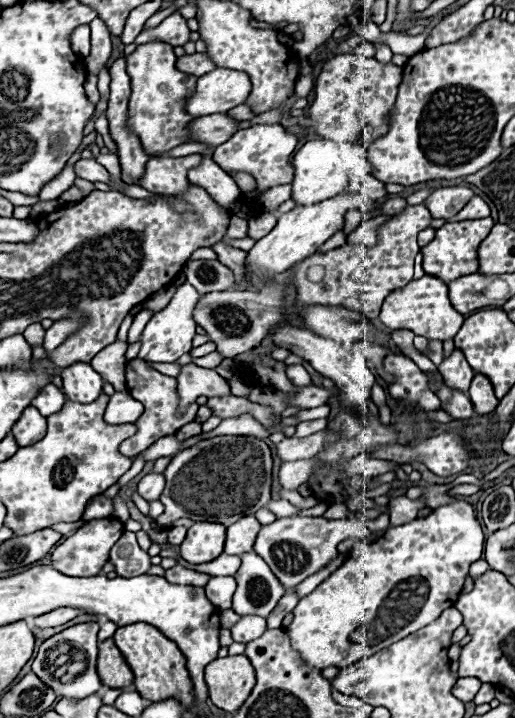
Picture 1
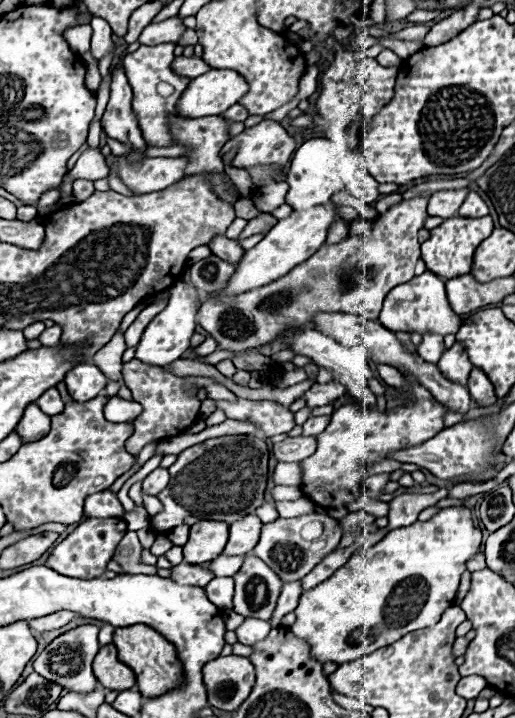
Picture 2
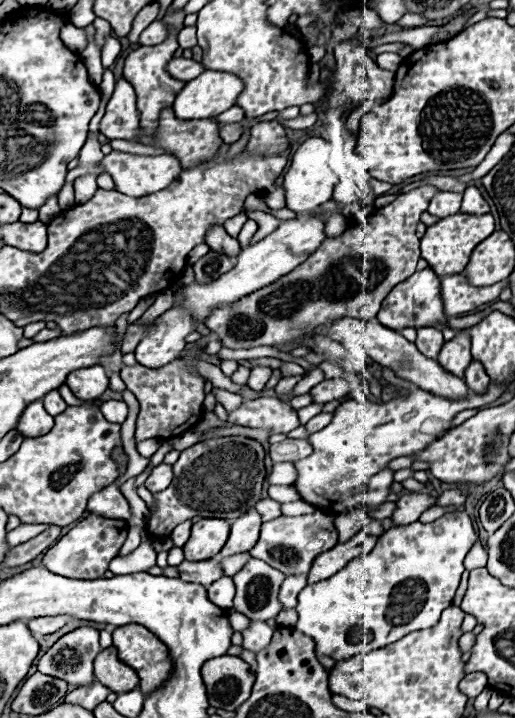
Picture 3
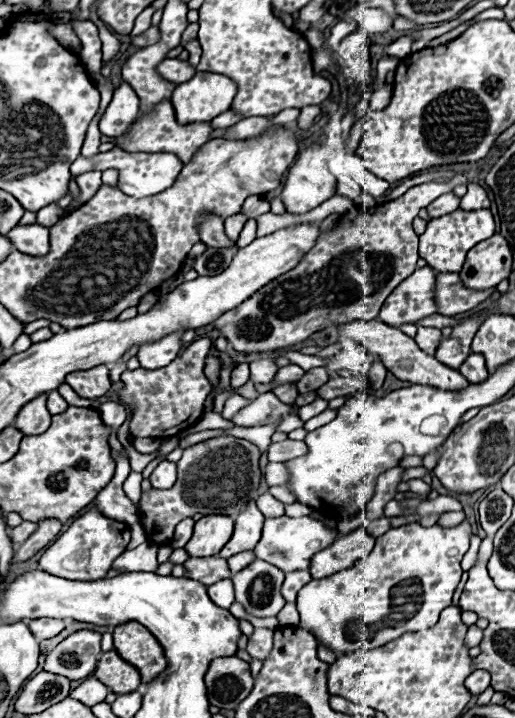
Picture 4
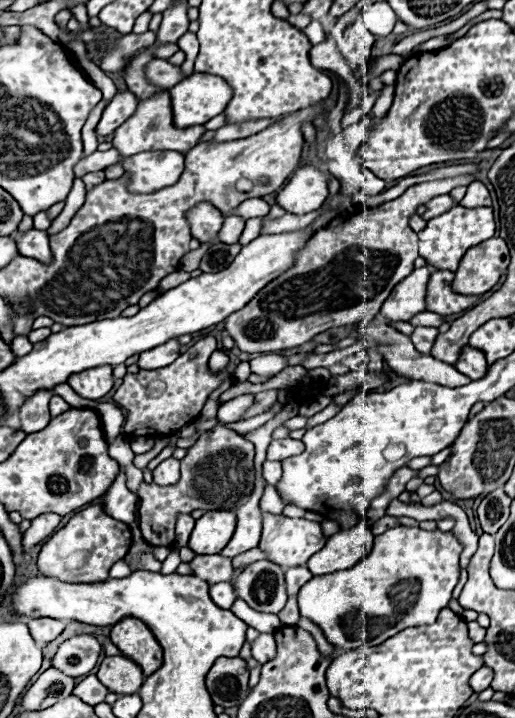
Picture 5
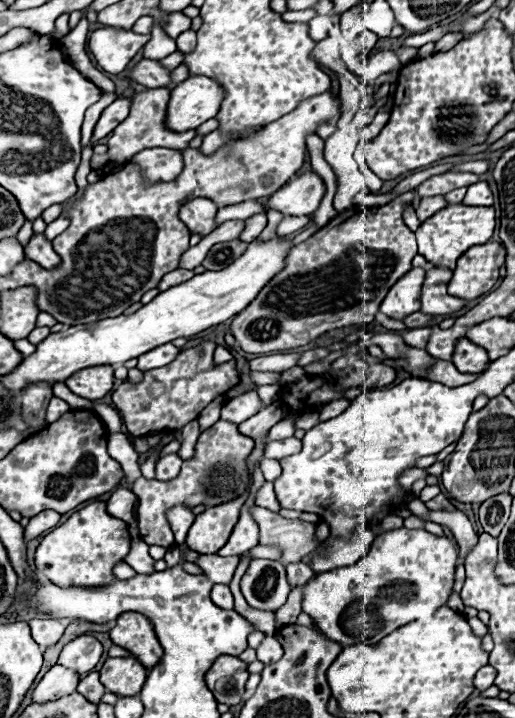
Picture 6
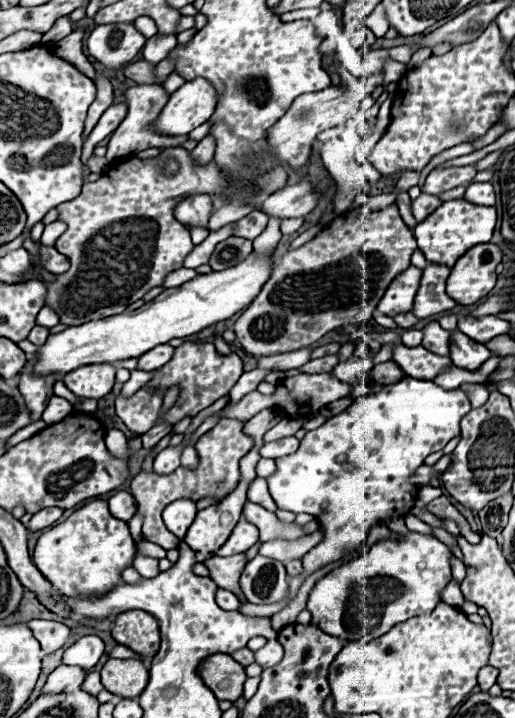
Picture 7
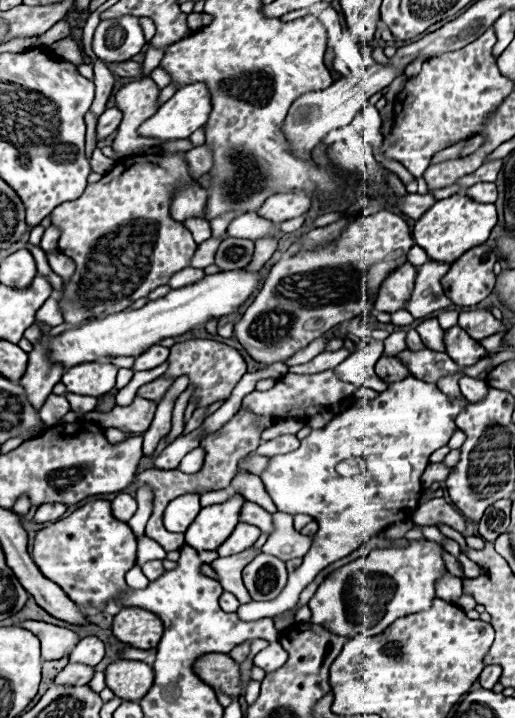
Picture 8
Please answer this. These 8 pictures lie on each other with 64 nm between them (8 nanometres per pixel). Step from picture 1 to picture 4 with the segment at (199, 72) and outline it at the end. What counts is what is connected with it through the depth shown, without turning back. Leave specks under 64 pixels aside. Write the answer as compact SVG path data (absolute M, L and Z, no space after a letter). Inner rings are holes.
M166 58L160 66L158 66L158 72L170 80L170 82L176 82L176 84L182 84L184 80L190 80L196 72L194 66L190 66L188 62L184 60L178 60L178 58Z

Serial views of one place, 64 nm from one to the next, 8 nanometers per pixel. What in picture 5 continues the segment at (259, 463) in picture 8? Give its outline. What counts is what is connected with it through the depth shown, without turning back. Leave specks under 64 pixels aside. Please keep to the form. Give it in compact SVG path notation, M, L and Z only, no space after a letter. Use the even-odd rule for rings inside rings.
M266 460L266 462L264 462L264 480L274 486L274 484L278 484L280 476L282 476L282 464L280 464L280 462L270 462L270 460Z

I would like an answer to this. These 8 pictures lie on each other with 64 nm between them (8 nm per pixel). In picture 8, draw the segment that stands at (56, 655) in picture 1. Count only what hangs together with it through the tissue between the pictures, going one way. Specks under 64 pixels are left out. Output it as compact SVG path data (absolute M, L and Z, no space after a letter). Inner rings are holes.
M86 636L76 644L76 648L72 648L68 658L70 662L96 666L104 658L104 642L96 636Z

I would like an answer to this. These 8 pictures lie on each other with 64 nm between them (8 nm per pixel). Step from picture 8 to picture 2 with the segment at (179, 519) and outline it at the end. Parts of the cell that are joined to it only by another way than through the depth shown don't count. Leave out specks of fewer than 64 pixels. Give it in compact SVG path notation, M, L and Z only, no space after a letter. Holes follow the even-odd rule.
M180 524L176 528L172 528L168 532L168 540L174 544L174 546L182 546L186 540L188 540L188 526L186 524Z

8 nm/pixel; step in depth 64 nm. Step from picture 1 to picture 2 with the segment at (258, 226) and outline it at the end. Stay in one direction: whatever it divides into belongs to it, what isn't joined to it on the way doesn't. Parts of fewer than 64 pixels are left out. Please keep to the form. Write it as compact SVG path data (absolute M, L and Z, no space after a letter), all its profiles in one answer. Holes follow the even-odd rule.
M260 214L258 218L252 218L248 220L248 226L244 228L244 232L240 234L240 240L248 238L248 236L254 236L254 234L266 234L278 220L272 216L272 214Z

